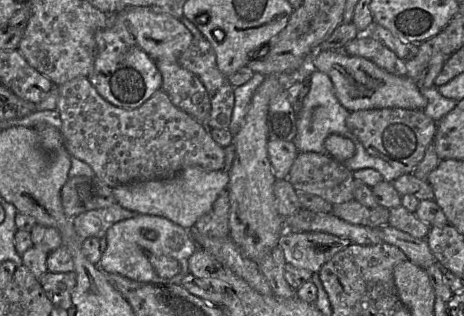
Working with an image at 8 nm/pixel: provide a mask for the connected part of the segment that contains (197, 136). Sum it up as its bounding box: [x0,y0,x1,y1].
[57,77,224,188]

